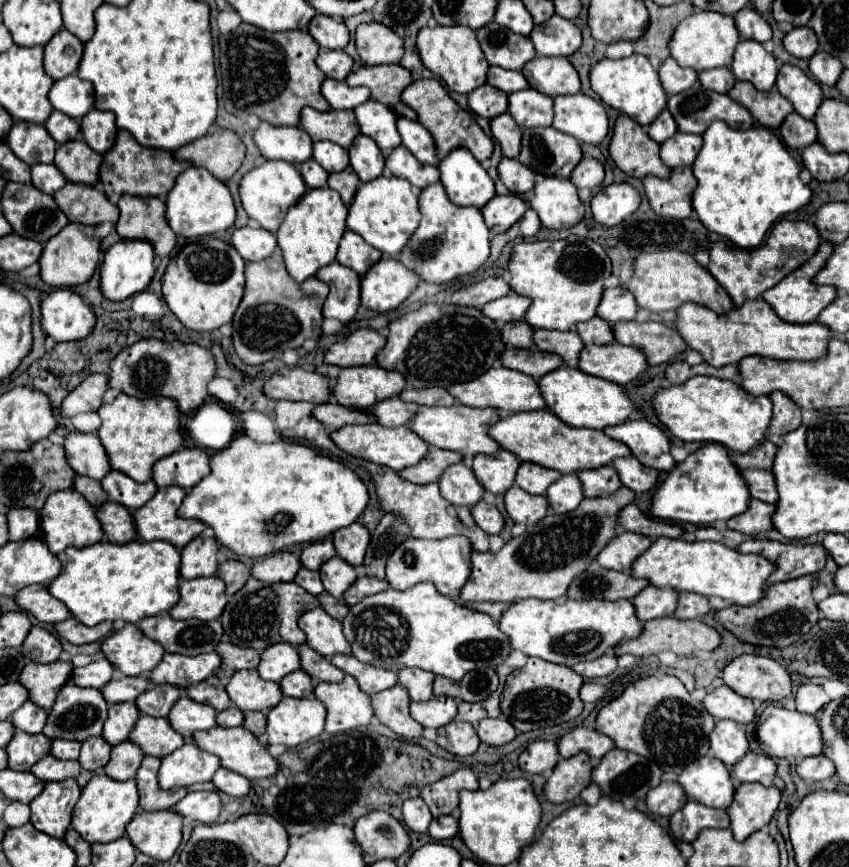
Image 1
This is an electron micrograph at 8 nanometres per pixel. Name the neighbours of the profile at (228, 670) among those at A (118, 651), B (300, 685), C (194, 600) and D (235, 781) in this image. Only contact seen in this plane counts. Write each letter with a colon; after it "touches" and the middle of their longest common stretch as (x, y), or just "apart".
A: apart
B: apart
C: apart
D: apart

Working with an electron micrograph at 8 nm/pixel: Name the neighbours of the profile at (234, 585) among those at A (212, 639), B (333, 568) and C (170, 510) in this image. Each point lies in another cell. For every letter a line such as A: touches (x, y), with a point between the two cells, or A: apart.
A: apart
B: apart
C: apart

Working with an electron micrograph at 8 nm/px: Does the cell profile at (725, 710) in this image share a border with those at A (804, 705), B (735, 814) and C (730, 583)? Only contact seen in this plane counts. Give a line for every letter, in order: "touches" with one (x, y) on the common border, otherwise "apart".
A: apart
B: apart
C: apart

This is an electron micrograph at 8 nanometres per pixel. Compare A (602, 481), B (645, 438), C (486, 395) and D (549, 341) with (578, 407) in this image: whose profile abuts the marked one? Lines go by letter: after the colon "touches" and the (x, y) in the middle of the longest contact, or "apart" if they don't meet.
A: apart
B: touches (621, 423)
C: touches (541, 393)
D: touches (570, 365)

